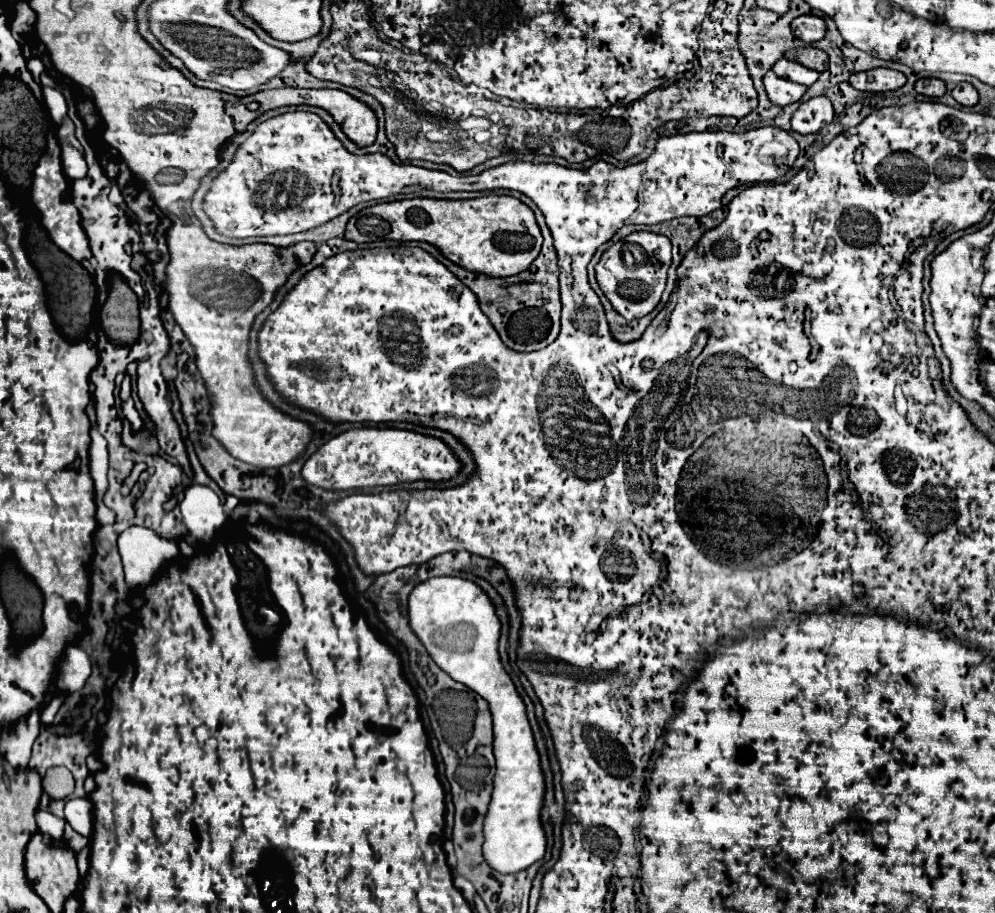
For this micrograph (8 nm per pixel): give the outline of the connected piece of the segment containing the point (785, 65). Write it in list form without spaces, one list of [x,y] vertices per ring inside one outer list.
[[[780,59],[776,61],[776,65],[772,67],[772,71],[778,75],[778,77],[784,77],[788,81],[794,81],[794,83],[800,83],[800,85],[806,85],[810,87],[816,79],[818,79],[818,73],[800,65],[800,63],[792,63],[788,59]]]

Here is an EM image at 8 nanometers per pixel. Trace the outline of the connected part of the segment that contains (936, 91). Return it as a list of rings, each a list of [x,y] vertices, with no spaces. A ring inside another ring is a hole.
[[[918,79],[914,89],[926,97],[942,97],[946,93],[946,85],[940,79]]]

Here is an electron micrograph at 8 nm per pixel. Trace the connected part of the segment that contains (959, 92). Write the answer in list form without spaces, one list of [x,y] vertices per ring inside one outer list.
[[[958,83],[954,89],[952,89],[952,97],[964,105],[964,107],[972,107],[978,103],[978,93],[976,89],[970,85],[970,83]]]

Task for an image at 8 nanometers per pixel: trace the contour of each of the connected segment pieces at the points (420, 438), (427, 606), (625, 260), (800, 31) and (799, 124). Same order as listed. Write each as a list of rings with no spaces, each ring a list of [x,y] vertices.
[[[360,427],[344,431],[324,443],[302,469],[302,477],[322,489],[362,489],[404,481],[448,481],[460,469],[452,451],[436,437],[402,429]]]
[[[434,577],[412,589],[408,597],[408,623],[432,661],[454,681],[484,697],[490,707],[496,777],[492,801],[488,803],[488,813],[484,817],[482,853],[494,871],[518,873],[546,853],[546,833],[540,823],[544,775],[524,703],[498,657],[500,621],[494,613],[494,605],[488,595],[468,579]]]
[[[636,231],[630,233],[624,241],[614,243],[602,253],[600,263],[596,265],[596,279],[612,307],[628,321],[648,315],[660,301],[660,295],[666,287],[666,273],[672,263],[670,239],[658,233]]]
[[[800,15],[790,25],[792,25],[792,33],[804,43],[820,41],[826,35],[826,23],[814,15]]]
[[[812,97],[804,101],[792,115],[792,129],[800,135],[818,133],[824,125],[832,123],[834,109],[828,97]]]

